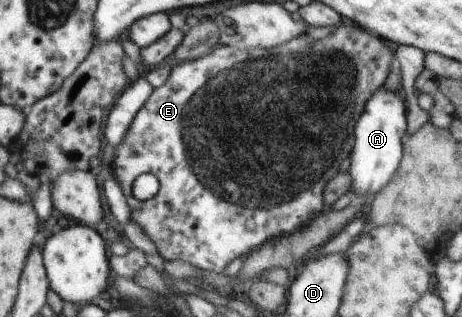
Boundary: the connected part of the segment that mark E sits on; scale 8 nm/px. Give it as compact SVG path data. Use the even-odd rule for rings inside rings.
M346 24L336 26L328 36L308 42L306 46L300 44L302 40L306 40L306 38L300 36L300 40L292 52L282 48L284 52L280 50L278 54L268 54L258 60L246 60L242 64L236 64L236 62L240 62L244 58L244 52L238 52L236 47L218 44L206 56L178 63L173 67L169 81L164 86L153 90L148 102L134 118L123 143L115 153L113 171L127 196L132 220L142 227L148 238L156 244L162 258L166 260L181 259L200 269L220 272L225 266L232 266L232 262L236 262L236 258L248 258L250 252L258 250L258 247L263 244L280 240L284 236L292 236L294 232L304 230L318 214L324 214L324 210L330 208L330 205L324 202L324 186L330 184L330 178L336 176L342 162L344 162L344 168L349 166L352 148L354 148L354 136L356 136L356 122L358 122L360 114L364 112L368 98L376 89L384 85L389 69L394 68L394 60L392 60L390 48L386 48L380 40L376 40L374 36L370 36L368 32L364 32L360 28L346 26ZM304 78L306 78L306 86L296 86L296 82L300 82ZM146 173L155 174L161 182L161 187L160 192L153 199L143 201L134 196L133 184L139 176Z

